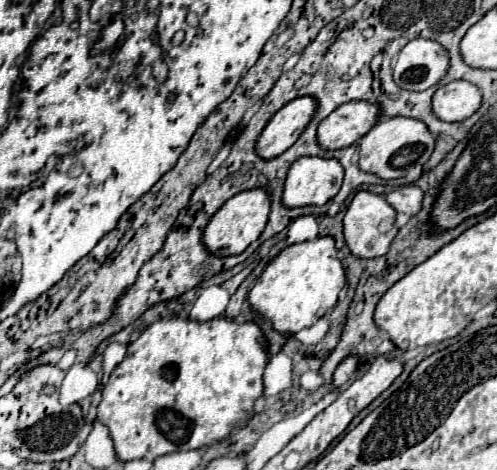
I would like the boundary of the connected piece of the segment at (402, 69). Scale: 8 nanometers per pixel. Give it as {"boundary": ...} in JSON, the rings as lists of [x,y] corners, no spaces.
{"boundary":[[[427,38],[411,40],[401,52],[393,68],[393,80],[403,90],[423,92],[435,86],[449,68],[445,48]]]}

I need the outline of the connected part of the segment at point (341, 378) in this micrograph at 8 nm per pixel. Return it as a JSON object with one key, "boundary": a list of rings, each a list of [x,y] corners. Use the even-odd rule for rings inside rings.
{"boundary":[[[351,356],[351,358],[343,360],[343,362],[339,364],[339,368],[335,370],[335,374],[333,374],[333,386],[341,386],[341,384],[347,382],[349,378],[353,378],[355,368],[357,368],[357,358]]]}

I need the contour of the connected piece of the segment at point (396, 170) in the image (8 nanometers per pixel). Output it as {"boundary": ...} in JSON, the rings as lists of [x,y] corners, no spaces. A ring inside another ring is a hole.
{"boundary":[[[395,116],[387,120],[379,120],[359,142],[359,168],[363,172],[377,174],[383,180],[389,178],[403,178],[409,174],[413,166],[423,166],[431,152],[435,150],[435,138],[431,136],[431,130],[415,118]]]}

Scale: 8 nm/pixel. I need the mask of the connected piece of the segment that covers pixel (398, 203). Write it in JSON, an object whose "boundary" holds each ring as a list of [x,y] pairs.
{"boundary":[[[417,184],[401,186],[387,196],[387,202],[397,212],[403,212],[407,216],[417,216],[421,212],[421,206],[423,206],[423,190]]]}

